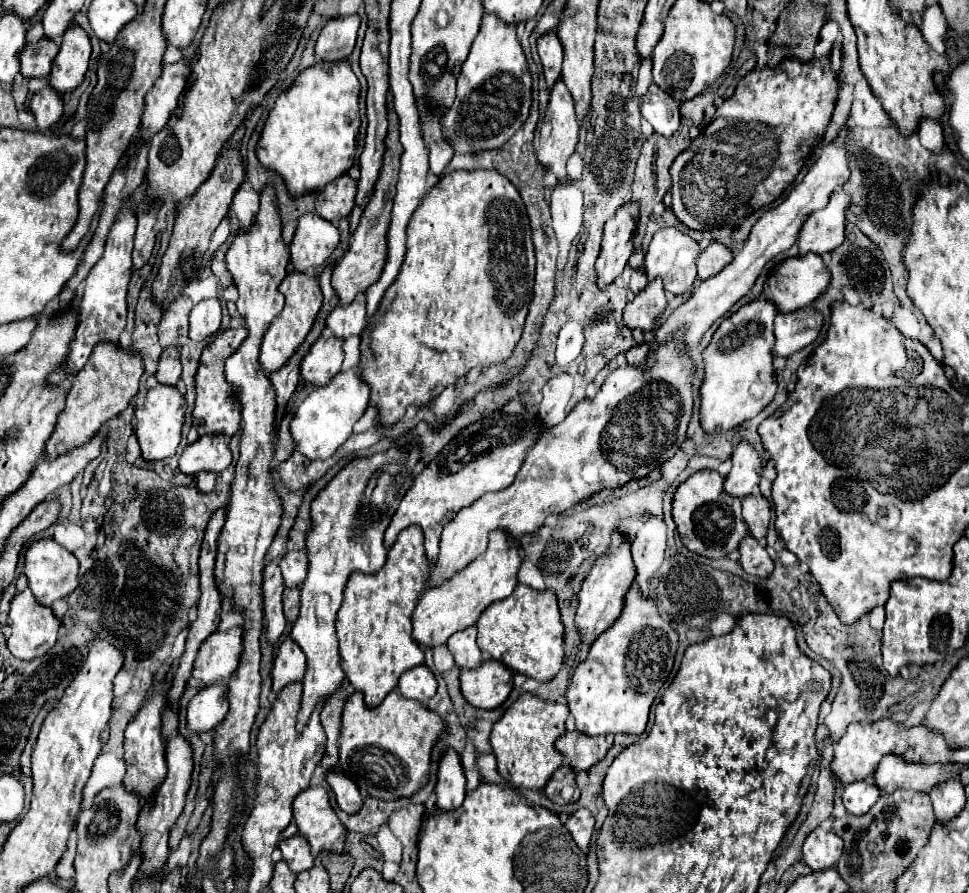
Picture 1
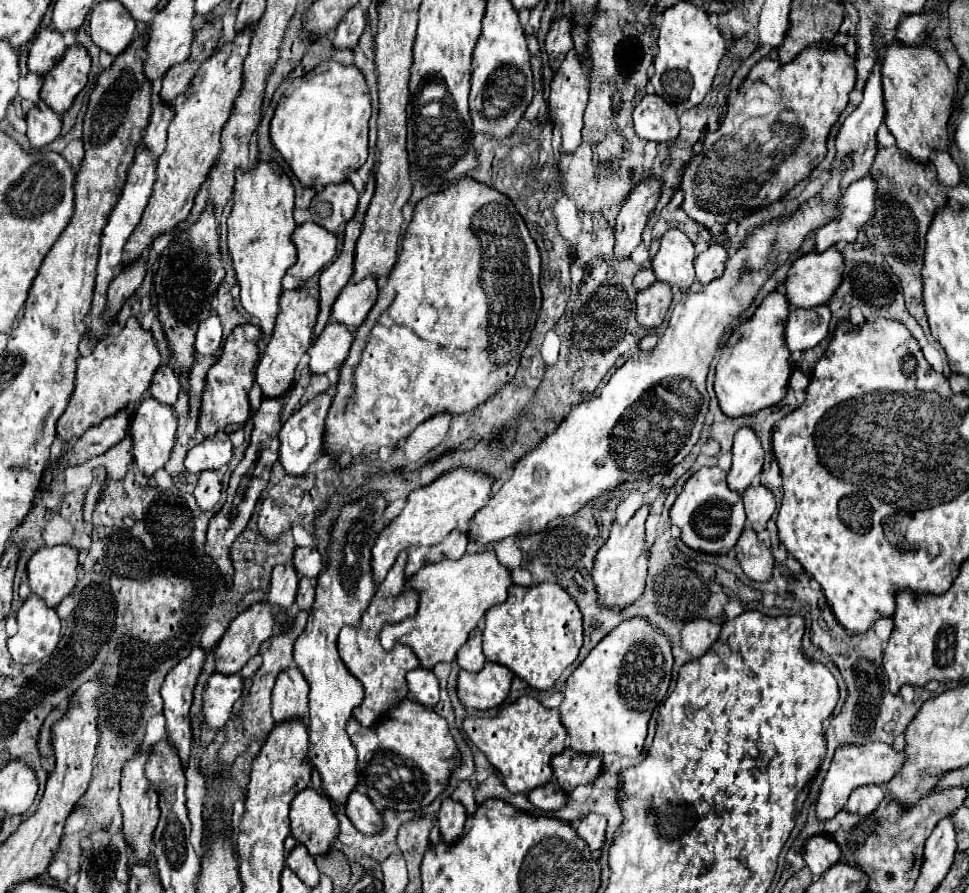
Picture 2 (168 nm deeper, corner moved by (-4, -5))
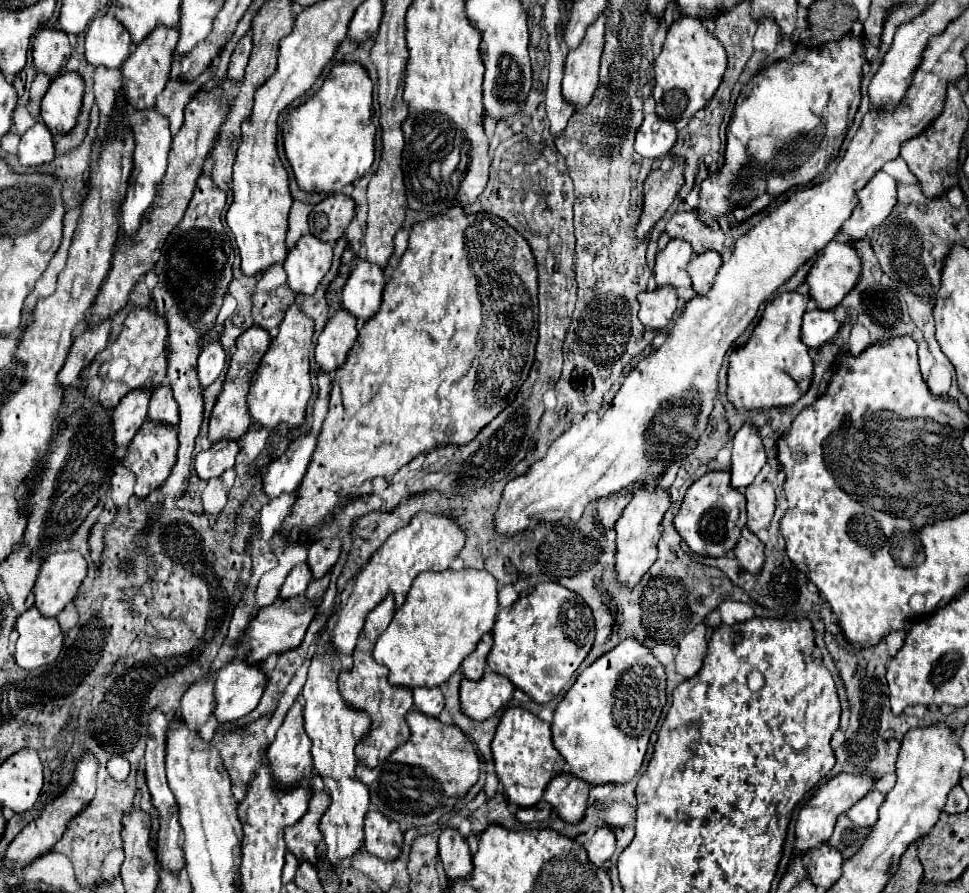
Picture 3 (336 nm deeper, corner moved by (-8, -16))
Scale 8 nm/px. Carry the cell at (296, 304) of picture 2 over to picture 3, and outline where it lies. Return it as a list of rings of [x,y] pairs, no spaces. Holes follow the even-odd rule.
[[[289,306],[285,310],[285,318],[279,326],[277,338],[271,340],[271,346],[267,354],[263,356],[253,380],[251,380],[251,390],[247,394],[247,406],[253,422],[267,430],[277,430],[281,424],[287,424],[289,430],[299,428],[305,422],[305,410],[307,402],[311,398],[311,376],[309,376],[309,356],[311,356],[311,338],[313,338],[313,320],[307,318],[297,306]]]

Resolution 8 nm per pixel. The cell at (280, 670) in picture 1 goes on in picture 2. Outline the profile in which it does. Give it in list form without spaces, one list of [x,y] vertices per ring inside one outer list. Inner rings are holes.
[[[297,667],[285,669],[273,687],[273,719],[279,723],[289,717],[305,717],[307,721],[307,693],[309,687],[303,673],[299,673]]]

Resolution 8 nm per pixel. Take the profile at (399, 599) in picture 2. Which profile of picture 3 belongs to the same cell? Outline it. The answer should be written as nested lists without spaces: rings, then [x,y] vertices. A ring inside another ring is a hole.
[[[387,596],[377,608],[373,608],[367,618],[365,618],[365,626],[359,634],[357,646],[353,650],[353,668],[349,672],[343,672],[339,676],[339,692],[345,700],[345,704],[349,704],[355,710],[363,710],[369,714],[371,718],[371,732],[369,738],[357,746],[357,758],[361,760],[363,766],[367,768],[375,768],[381,762],[387,760],[387,756],[391,752],[395,752],[395,748],[399,748],[407,738],[409,738],[409,726],[405,722],[405,714],[413,708],[413,696],[409,688],[399,688],[399,686],[391,686],[387,682],[387,668],[377,664],[371,656],[375,640],[383,634],[383,630],[389,626],[391,618],[395,612],[395,600],[391,596]]]

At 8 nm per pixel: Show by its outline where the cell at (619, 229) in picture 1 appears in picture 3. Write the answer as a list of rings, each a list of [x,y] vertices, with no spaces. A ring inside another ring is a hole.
[[[665,156],[661,166],[653,170],[645,180],[645,206],[641,220],[637,224],[637,238],[643,240],[655,222],[665,214],[665,210],[671,206],[673,198],[677,196],[679,188],[683,186],[685,178],[685,160],[679,156]]]

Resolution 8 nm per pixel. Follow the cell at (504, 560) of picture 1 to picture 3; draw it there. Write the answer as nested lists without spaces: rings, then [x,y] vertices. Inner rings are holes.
[[[461,568],[445,572],[423,572],[413,580],[405,604],[395,612],[387,630],[379,636],[373,658],[389,668],[389,684],[407,688],[441,686],[477,648],[483,634],[491,632],[497,616],[497,582],[489,572]]]

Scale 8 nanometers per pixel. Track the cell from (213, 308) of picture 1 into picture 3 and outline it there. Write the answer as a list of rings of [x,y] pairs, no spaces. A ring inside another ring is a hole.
[[[211,342],[207,344],[201,354],[199,354],[199,362],[197,362],[197,376],[199,376],[199,382],[203,388],[211,386],[217,376],[221,374],[225,366],[225,352],[221,348],[219,342]]]

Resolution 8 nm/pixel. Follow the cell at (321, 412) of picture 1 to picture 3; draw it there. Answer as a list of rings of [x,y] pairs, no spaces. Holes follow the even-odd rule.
[[[311,434],[299,436],[281,458],[273,460],[265,468],[263,492],[269,496],[269,500],[277,498],[283,492],[293,492],[301,484],[305,470],[311,462],[315,444],[317,444],[315,436],[311,436]]]

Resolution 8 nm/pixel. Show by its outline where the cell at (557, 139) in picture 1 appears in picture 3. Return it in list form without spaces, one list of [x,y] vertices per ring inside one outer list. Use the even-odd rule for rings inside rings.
[[[605,14],[587,28],[583,42],[569,52],[563,76],[563,96],[577,108],[587,106],[599,82],[599,58],[603,52]]]

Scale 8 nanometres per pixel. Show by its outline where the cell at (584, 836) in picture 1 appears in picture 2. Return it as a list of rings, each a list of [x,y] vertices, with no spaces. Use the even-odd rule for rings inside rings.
[[[589,813],[581,819],[581,825],[577,827],[577,833],[589,845],[591,851],[597,851],[597,849],[603,847],[605,827],[607,827],[607,819],[603,815]]]

